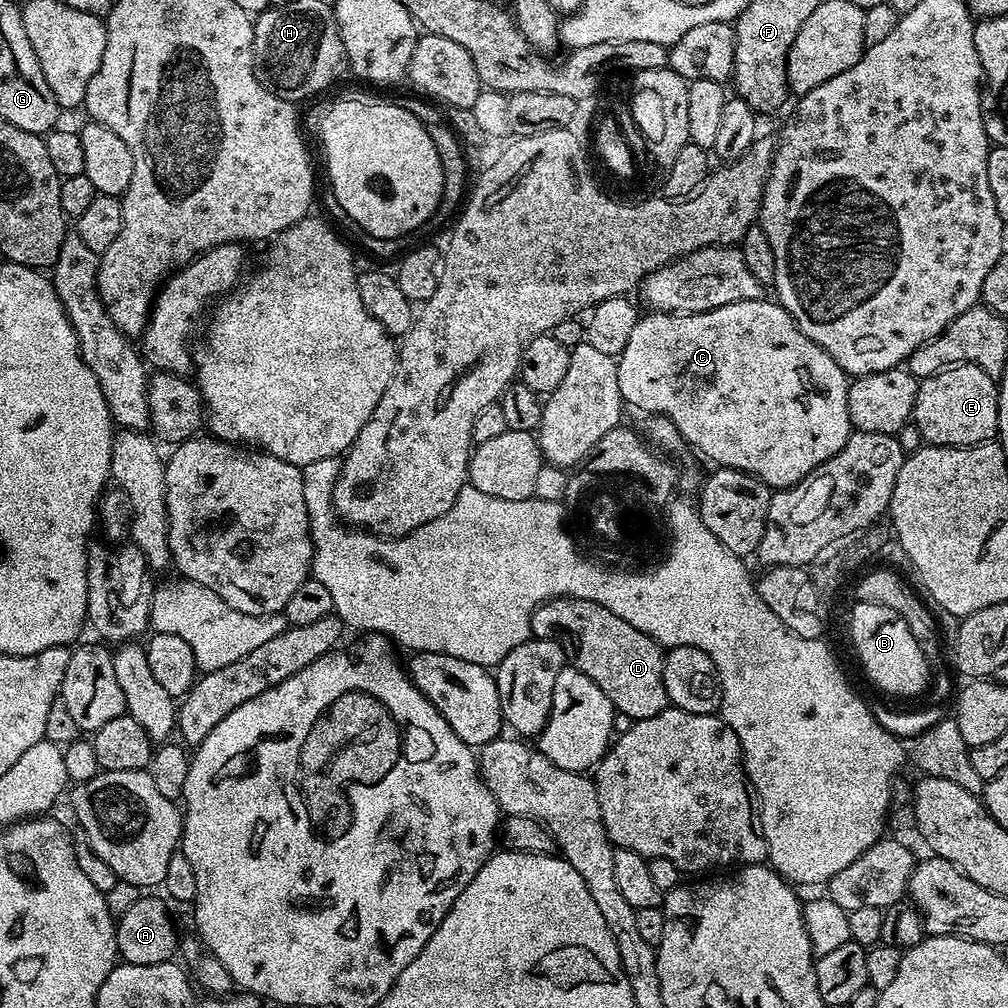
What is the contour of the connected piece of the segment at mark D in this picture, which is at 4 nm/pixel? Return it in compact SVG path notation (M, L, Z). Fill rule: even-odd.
M569 596L545 600L534 610L531 635L538 640L558 642L558 646L562 646L564 651L565 661L582 674L586 674L586 678L590 678L590 682L594 682L594 686L598 686L598 690L602 690L602 694L610 698L613 708L621 717L629 716L627 719L635 722L654 718L654 714L662 714L662 710L669 708L666 686L662 678L665 649L657 644L652 636L642 634L642 630L630 626L630 622L622 622L618 614L610 614L606 606Z

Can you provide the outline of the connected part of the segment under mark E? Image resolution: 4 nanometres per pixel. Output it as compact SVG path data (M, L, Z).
M954 364L937 370L932 376L923 377L918 383L911 423L918 426L925 445L940 444L943 448L969 448L975 444L989 443L998 433L997 381L986 370L973 364Z

